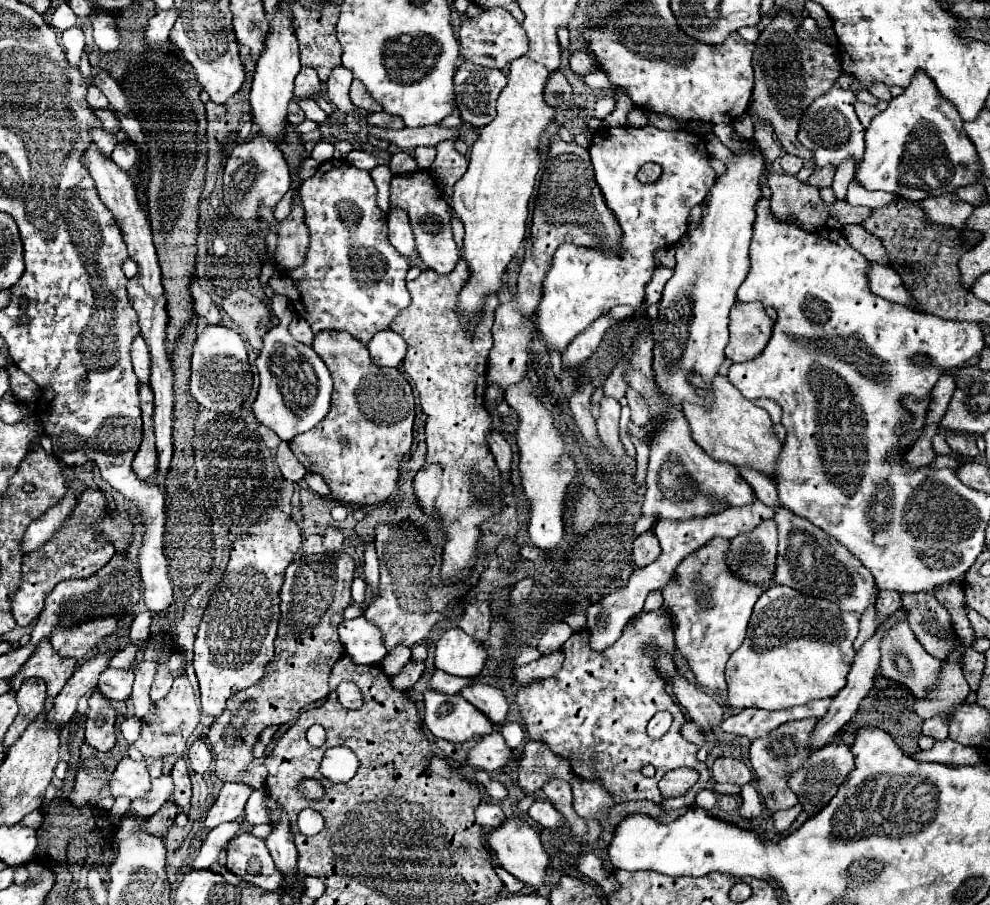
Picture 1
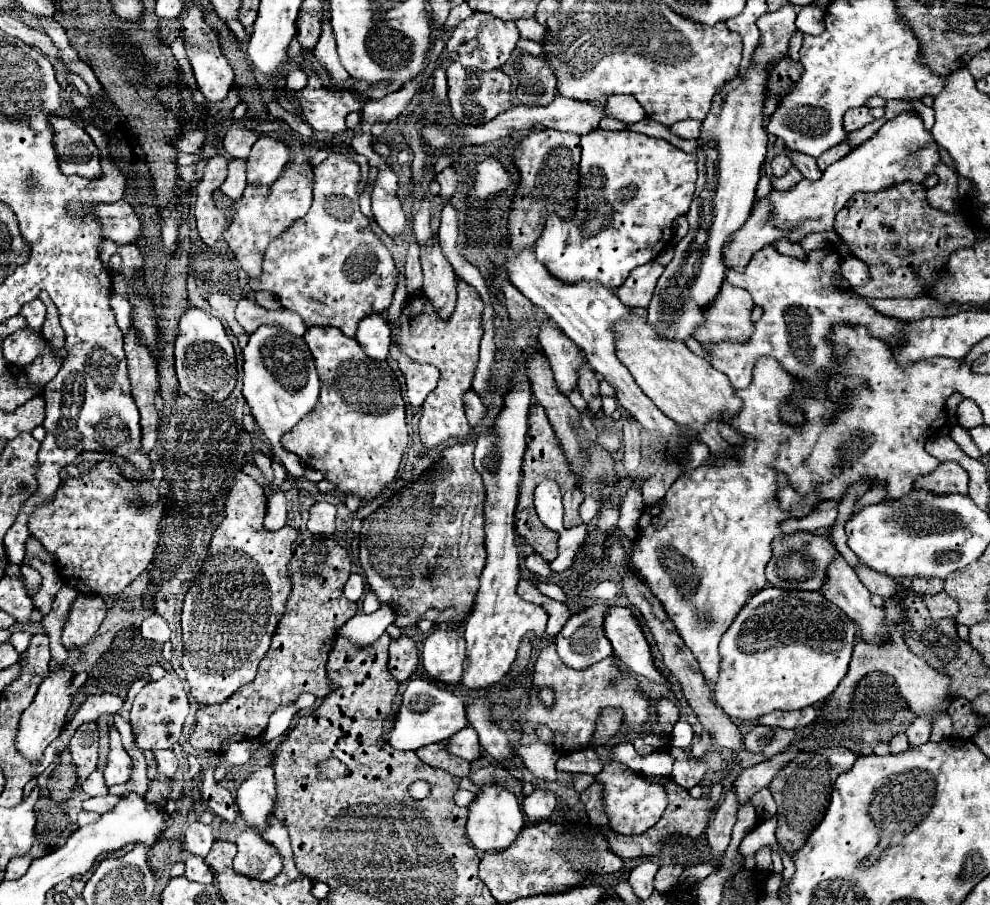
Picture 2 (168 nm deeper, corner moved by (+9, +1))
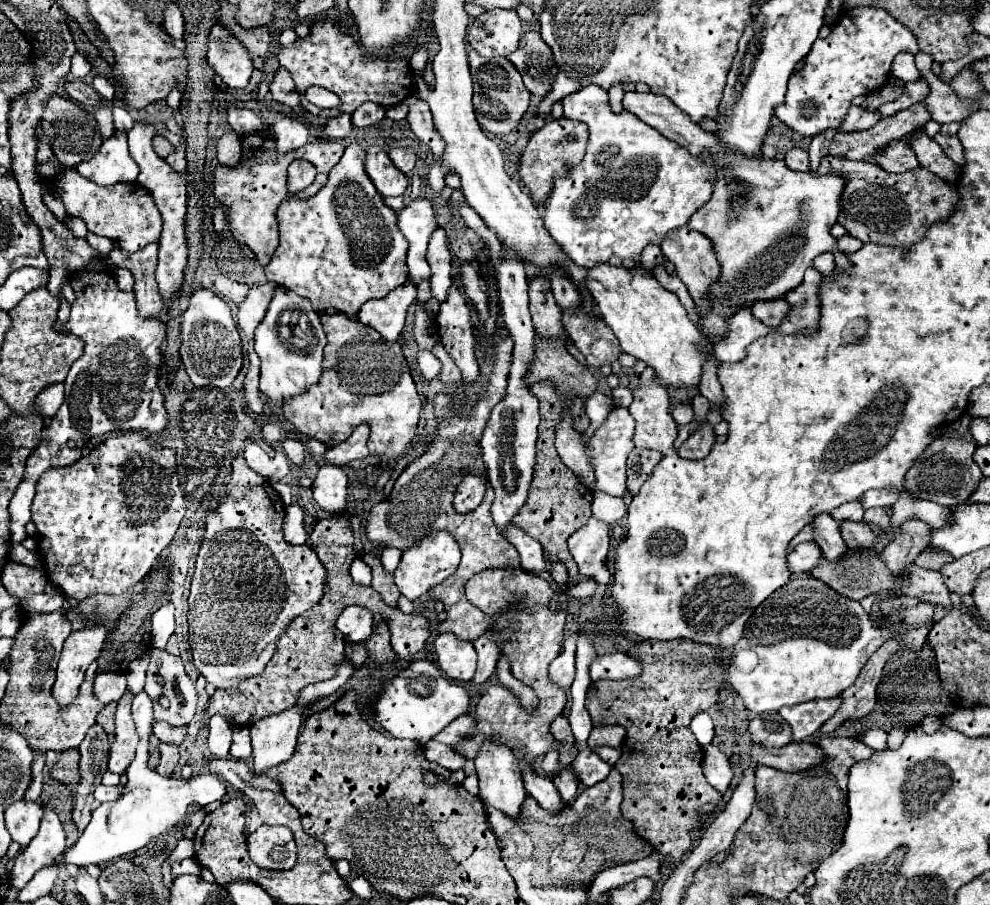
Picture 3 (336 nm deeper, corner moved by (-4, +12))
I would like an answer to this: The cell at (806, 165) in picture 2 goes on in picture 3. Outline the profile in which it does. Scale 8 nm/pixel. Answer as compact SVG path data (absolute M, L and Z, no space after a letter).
M826 155L816 175L828 173L836 173L846 181L850 181L846 183L840 197L838 223L852 237L858 237L864 243L872 241L910 249L910 245L914 245L924 237L926 229L932 223L948 219L954 207L958 205L956 187L924 167L916 167L906 173L886 173L870 161L850 161Z

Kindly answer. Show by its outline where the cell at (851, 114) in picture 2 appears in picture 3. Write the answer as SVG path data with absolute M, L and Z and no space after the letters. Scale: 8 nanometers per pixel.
M850 107L850 111L846 113L846 119L842 121L840 131L844 131L844 133L866 131L866 129L874 127L874 123L878 123L878 119L880 119L878 111L864 111L862 107Z

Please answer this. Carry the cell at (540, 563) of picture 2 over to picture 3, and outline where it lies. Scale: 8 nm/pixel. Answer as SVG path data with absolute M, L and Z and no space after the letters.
M552 563L552 565L554 565L554 567L552 567L550 575L552 575L554 581L560 585L560 589L564 589L566 583L568 583L568 571L566 571L566 567L564 567L562 563Z

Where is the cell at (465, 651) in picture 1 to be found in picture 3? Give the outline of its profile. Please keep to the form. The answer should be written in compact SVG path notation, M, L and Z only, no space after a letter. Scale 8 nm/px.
M450 633L436 637L436 655L440 669L456 681L470 681L476 673L476 651L470 641L458 641Z

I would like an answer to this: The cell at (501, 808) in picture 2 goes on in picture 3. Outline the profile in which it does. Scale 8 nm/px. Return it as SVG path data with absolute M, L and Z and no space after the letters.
M484 741L474 763L476 763L476 773L480 777L482 803L496 807L510 817L516 817L522 809L524 799L526 799L526 789L522 787L522 771L518 767L518 761L514 759L514 751L506 745L500 745L494 741Z

